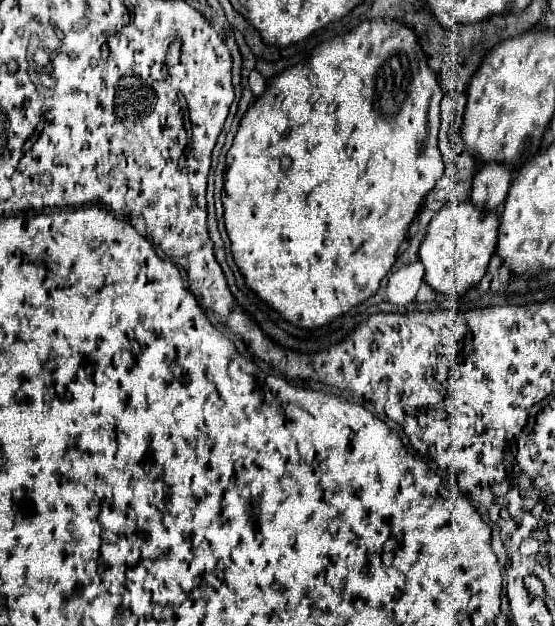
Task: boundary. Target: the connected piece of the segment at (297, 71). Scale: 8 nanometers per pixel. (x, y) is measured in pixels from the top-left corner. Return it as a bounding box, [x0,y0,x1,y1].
[222,21,442,331]

